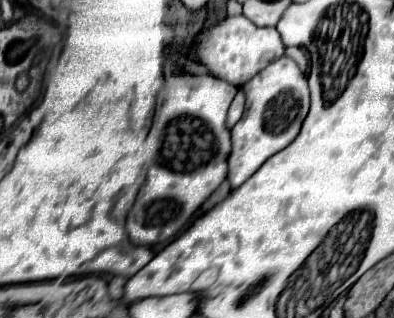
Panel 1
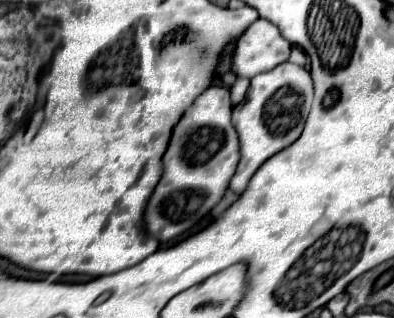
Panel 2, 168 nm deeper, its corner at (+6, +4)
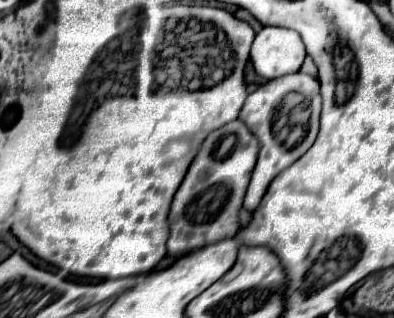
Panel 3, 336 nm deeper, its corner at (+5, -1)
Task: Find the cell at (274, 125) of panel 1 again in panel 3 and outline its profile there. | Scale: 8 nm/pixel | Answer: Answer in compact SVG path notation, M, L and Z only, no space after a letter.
M292 73L278 79L270 79L264 85L260 85L254 93L248 95L238 119L246 123L250 133L260 143L258 161L244 197L244 207L248 211L254 211L258 207L274 175L278 175L282 169L292 165L298 157L302 157L310 149L310 145L318 135L320 105L322 105L320 85L314 77L304 73Z

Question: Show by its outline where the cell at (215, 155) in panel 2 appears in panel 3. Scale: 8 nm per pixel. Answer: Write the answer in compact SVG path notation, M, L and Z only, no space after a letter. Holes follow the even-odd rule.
M238 119L212 131L202 141L170 205L170 213L168 213L170 237L166 243L168 255L188 253L236 235L236 231L240 229L238 209L242 207L250 173L254 169L252 159L256 163L256 155L258 155L258 141ZM198 177L200 177L200 187L198 187Z

